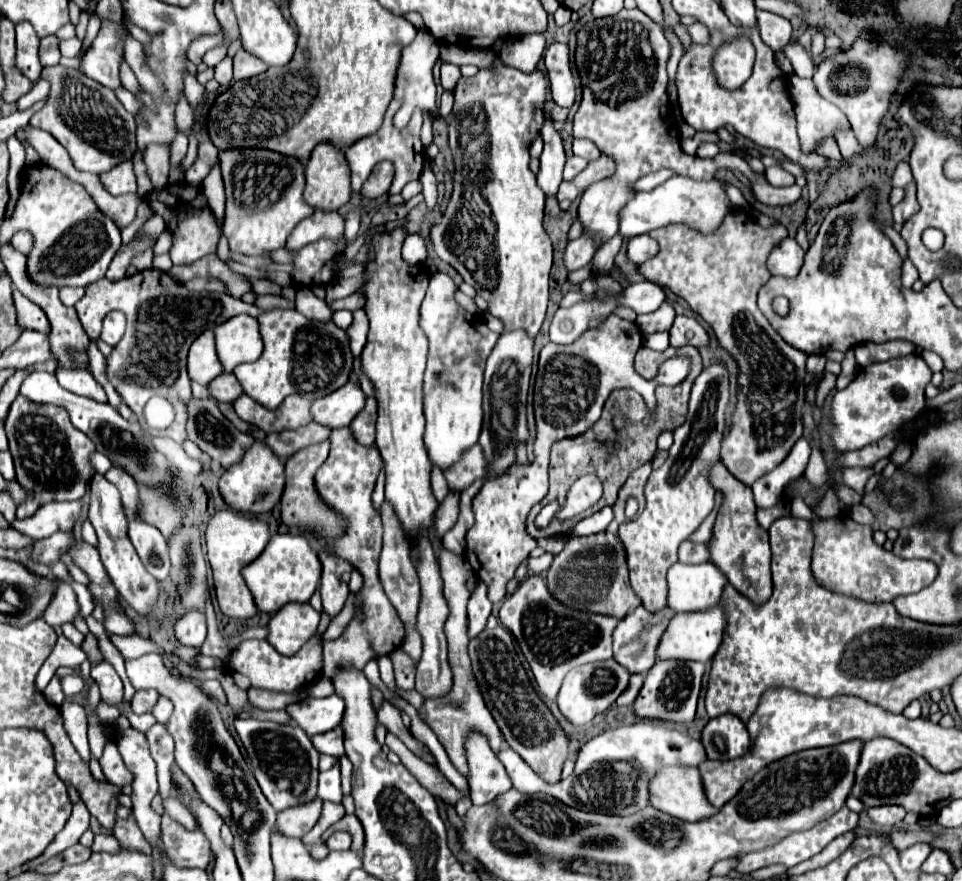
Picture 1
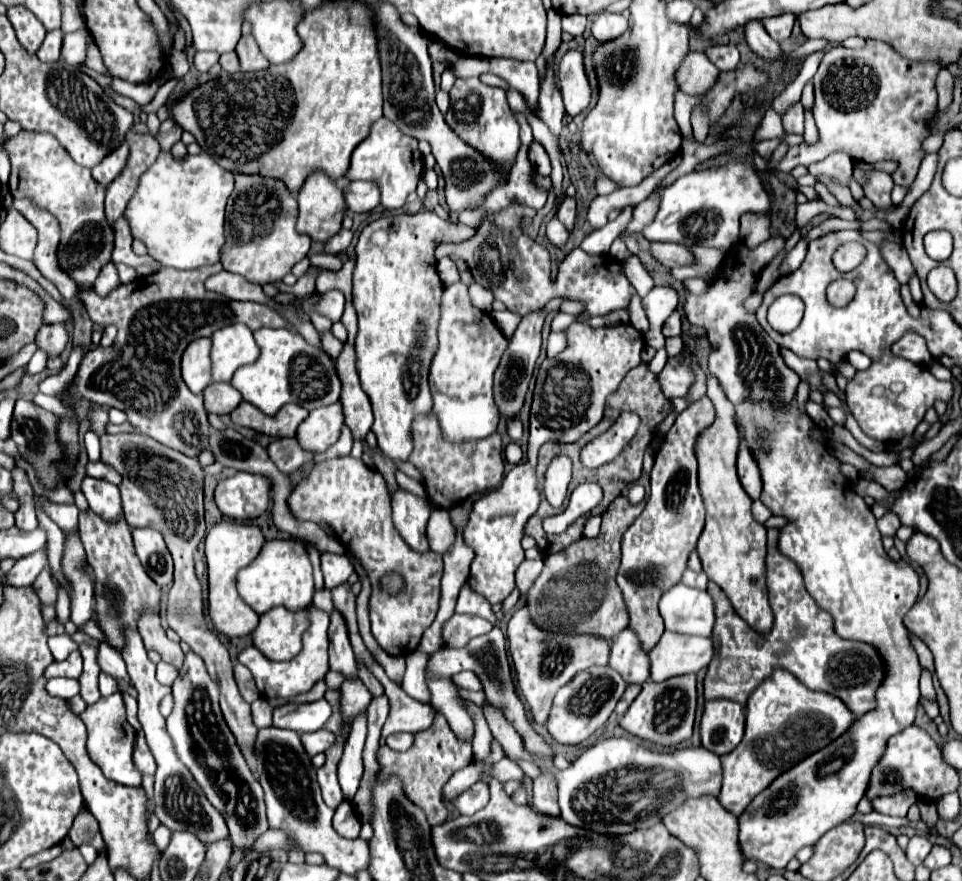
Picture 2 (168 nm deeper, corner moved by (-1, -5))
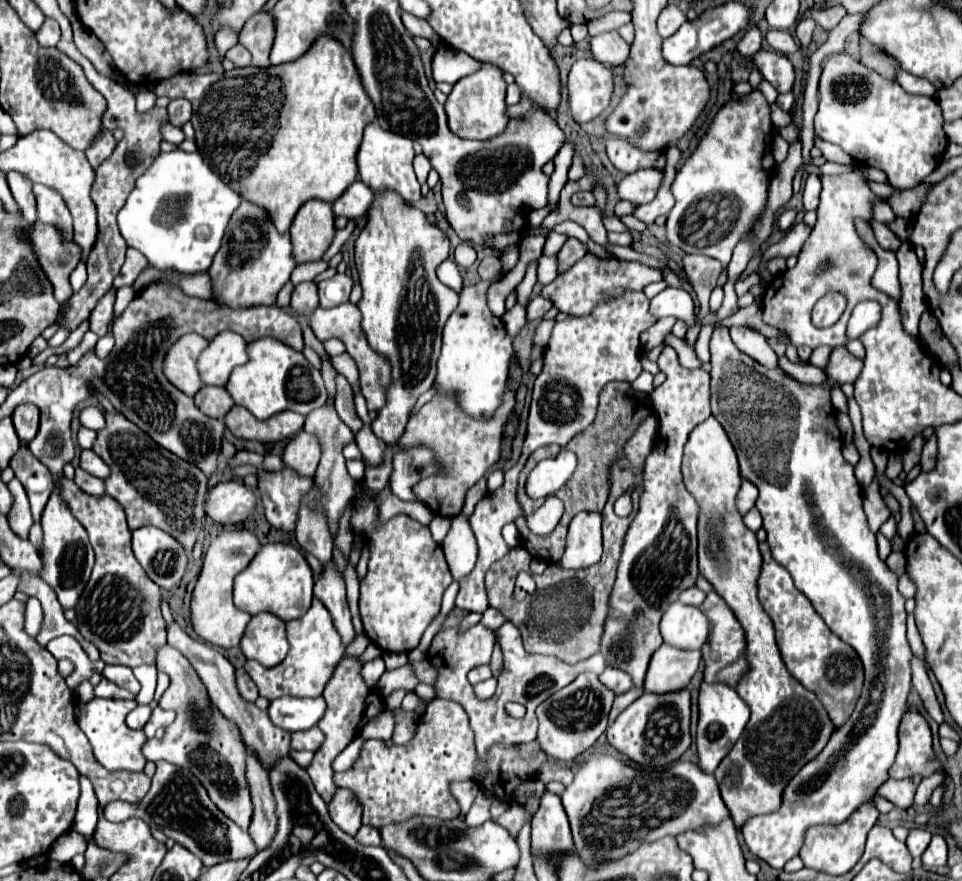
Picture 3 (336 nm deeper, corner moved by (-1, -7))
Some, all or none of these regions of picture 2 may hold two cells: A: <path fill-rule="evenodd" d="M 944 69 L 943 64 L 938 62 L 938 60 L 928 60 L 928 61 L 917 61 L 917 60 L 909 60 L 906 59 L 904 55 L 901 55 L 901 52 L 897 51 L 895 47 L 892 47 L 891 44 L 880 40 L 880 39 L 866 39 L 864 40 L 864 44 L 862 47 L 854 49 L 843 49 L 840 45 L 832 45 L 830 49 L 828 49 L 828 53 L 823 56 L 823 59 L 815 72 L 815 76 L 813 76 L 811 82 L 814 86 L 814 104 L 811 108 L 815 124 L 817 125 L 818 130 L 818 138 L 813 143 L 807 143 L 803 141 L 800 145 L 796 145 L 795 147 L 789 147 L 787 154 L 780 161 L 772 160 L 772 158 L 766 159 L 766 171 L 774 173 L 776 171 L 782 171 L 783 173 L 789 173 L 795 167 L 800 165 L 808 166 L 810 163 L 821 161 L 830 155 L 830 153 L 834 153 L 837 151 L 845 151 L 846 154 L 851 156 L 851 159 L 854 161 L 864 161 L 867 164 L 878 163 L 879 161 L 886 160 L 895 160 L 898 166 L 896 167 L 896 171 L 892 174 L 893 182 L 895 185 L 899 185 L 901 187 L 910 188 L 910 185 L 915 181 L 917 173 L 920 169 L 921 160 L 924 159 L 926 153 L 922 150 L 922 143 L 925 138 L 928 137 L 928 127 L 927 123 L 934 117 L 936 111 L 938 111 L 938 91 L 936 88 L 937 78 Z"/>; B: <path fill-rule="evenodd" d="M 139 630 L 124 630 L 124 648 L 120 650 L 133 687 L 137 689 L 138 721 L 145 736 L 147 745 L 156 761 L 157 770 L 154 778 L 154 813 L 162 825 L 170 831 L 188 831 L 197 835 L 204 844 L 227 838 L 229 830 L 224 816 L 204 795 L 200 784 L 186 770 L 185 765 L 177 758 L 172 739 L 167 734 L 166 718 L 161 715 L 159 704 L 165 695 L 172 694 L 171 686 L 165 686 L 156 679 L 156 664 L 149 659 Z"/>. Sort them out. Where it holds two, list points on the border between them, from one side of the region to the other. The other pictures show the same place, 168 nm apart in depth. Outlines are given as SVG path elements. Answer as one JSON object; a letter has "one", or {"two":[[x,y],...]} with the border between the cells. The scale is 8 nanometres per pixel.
{"A":"one","B":"one"}

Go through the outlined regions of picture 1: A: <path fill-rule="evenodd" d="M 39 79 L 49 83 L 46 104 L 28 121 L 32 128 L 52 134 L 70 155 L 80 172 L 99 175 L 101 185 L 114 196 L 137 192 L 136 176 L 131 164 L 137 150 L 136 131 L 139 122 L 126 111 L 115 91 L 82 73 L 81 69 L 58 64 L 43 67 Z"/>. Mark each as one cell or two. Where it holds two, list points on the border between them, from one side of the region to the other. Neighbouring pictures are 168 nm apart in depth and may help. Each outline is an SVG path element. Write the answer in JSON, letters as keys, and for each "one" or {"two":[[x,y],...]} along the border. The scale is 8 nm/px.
{"A":{"two":[[130,161],[117,162],[110,169],[105,170],[99,175]]}}

